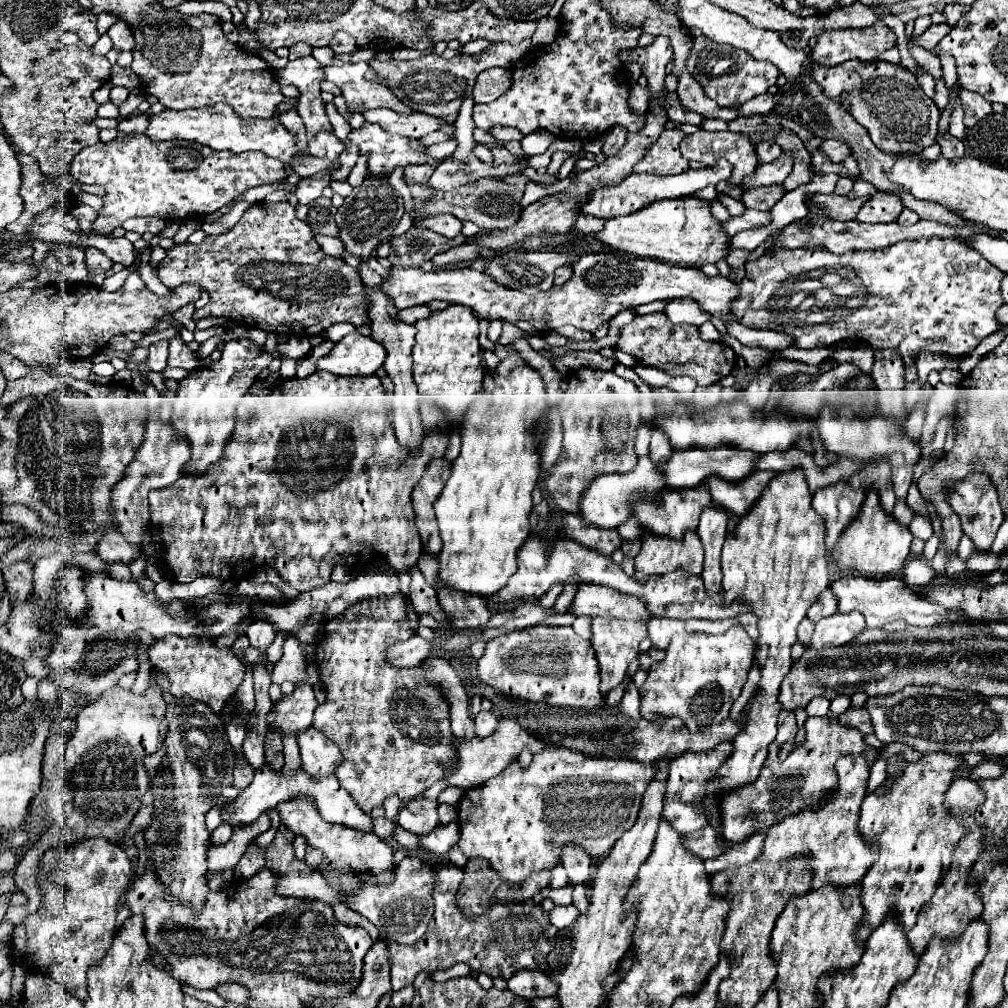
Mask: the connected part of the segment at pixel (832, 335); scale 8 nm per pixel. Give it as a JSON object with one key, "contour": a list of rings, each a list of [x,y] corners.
{"contour":[[[952,236],[952,238],[918,238],[918,240],[904,240],[898,244],[892,244],[884,250],[852,250],[846,254],[832,254],[824,248],[820,250],[812,250],[812,248],[782,248],[776,246],[772,252],[764,254],[758,260],[750,260],[746,262],[746,278],[744,282],[740,282],[740,298],[736,302],[732,302],[732,312],[736,314],[736,318],[748,326],[748,328],[766,328],[766,330],[776,330],[782,334],[792,334],[796,336],[796,344],[798,348],[814,348],[814,346],[832,346],[836,342],[842,340],[858,340],[864,344],[870,344],[872,348],[884,348],[884,346],[896,346],[896,350],[900,350],[900,354],[904,354],[904,366],[912,366],[916,364],[916,360],[912,358],[912,352],[916,350],[924,350],[924,352],[936,352],[940,356],[952,356],[952,358],[962,358],[966,354],[970,354],[982,338],[1002,330],[1004,326],[996,320],[996,310],[1002,306],[1002,294],[1000,294],[1000,280],[1006,274],[1002,270],[998,270],[996,266],[992,266],[984,256],[980,256],[974,248],[970,248],[966,244],[966,238],[960,236]]]}

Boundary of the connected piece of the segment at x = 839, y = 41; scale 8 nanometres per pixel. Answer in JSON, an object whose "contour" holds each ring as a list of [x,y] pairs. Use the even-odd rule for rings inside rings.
{"contour":[[[882,22],[858,30],[832,30],[830,34],[828,42],[822,42],[820,36],[816,48],[812,50],[816,64],[840,66],[852,58],[872,60],[876,54],[896,46],[894,32]]]}

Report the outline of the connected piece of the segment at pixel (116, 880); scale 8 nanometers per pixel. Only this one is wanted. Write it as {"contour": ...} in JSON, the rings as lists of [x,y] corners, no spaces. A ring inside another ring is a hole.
{"contour":[[[90,838],[84,842],[76,842],[66,848],[66,854],[60,862],[60,866],[48,876],[48,880],[56,880],[64,886],[66,894],[66,908],[60,916],[50,918],[44,914],[40,908],[36,914],[32,914],[26,920],[26,952],[28,952],[28,962],[38,968],[44,974],[50,974],[54,980],[58,980],[72,996],[86,1000],[86,974],[92,964],[98,964],[102,956],[108,952],[112,946],[112,936],[114,936],[114,920],[116,920],[116,906],[120,896],[128,890],[128,884],[132,880],[132,864],[128,856],[110,840],[106,838]]]}

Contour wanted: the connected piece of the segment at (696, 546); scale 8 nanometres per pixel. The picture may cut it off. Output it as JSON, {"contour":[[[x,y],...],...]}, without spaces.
{"contour":[[[688,532],[684,536],[684,540],[680,542],[672,542],[668,538],[658,538],[656,534],[646,534],[644,542],[642,542],[642,550],[634,560],[634,578],[636,582],[644,584],[650,576],[660,576],[666,572],[674,572],[674,570],[684,570],[688,576],[700,574],[702,570],[702,562],[704,562],[704,546],[700,546],[700,538],[696,532]]]}

